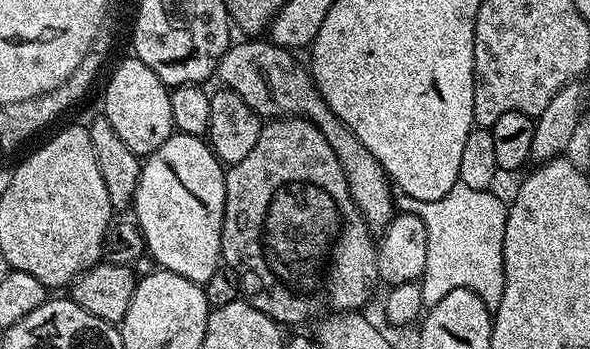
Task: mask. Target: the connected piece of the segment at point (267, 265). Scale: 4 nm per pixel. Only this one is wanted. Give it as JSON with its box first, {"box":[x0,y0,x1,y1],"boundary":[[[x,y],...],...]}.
{"box":[222,116,379,327],"boundary":[[[278,116],[267,121],[260,132],[260,140],[244,160],[226,170],[226,199],[224,200],[224,220],[222,221],[222,262],[228,270],[238,278],[238,289],[241,297],[260,312],[264,312],[273,322],[285,324],[287,327],[298,326],[301,322],[313,323],[323,316],[358,312],[370,298],[374,285],[379,285],[378,269],[372,260],[371,227],[367,226],[358,205],[350,195],[348,180],[344,176],[344,168],[340,168],[340,160],[336,160],[336,152],[328,148],[328,140],[320,136],[317,128],[306,118]]]}

